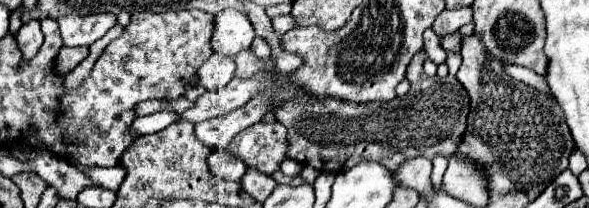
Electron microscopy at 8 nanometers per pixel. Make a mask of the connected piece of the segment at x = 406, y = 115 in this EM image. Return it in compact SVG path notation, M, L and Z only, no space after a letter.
M411 61L407 79L411 81L411 91L405 95L405 99L395 97L389 103L349 103L333 97L317 99L305 89L289 87L291 81L285 77L259 71L251 79L235 77L225 89L201 95L193 109L181 113L179 121L199 123L211 117L223 117L245 105L263 89L273 97L277 121L283 123L289 131L287 157L301 165L311 165L319 173L341 173L357 165L359 161L377 161L393 171L413 157L451 157L461 143L461 133L465 133L469 95L451 75L447 75L445 79L427 77L421 61Z

